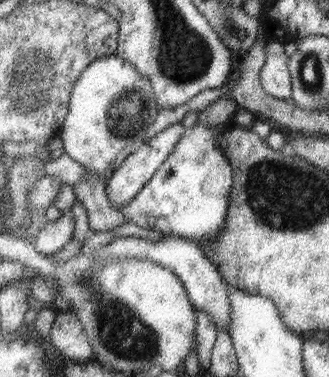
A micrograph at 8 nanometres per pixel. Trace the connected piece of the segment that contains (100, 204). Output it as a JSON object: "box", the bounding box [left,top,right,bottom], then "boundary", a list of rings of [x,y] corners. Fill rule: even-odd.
{"box":[73,173,129,232],"boundary":[[[86,173],[86,179],[78,181],[73,188],[76,190],[77,200],[82,202],[87,211],[89,227],[93,232],[106,232],[118,226],[127,224],[129,220],[109,202],[105,181],[96,175]]]}

